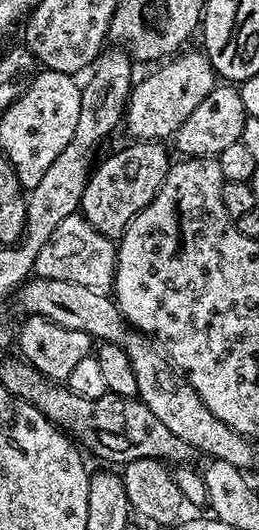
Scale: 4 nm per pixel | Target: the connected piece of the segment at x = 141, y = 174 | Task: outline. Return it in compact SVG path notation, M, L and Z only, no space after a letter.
M133 140L130 146L109 154L96 163L89 176L89 183L81 197L81 217L87 219L99 233L117 240L125 229L155 200L163 180L169 174L171 157L165 151L166 143L161 140Z

